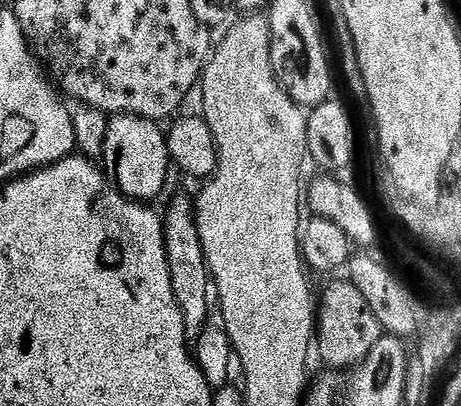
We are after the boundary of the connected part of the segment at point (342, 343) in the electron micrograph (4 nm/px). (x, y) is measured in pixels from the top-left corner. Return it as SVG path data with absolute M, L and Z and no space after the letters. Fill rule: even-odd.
M349 279L335 281L323 293L323 301L317 305L317 357L324 361L324 366L335 371L354 369L371 351L381 336L379 320L373 311L369 311L369 303L365 303L365 295L353 287Z

